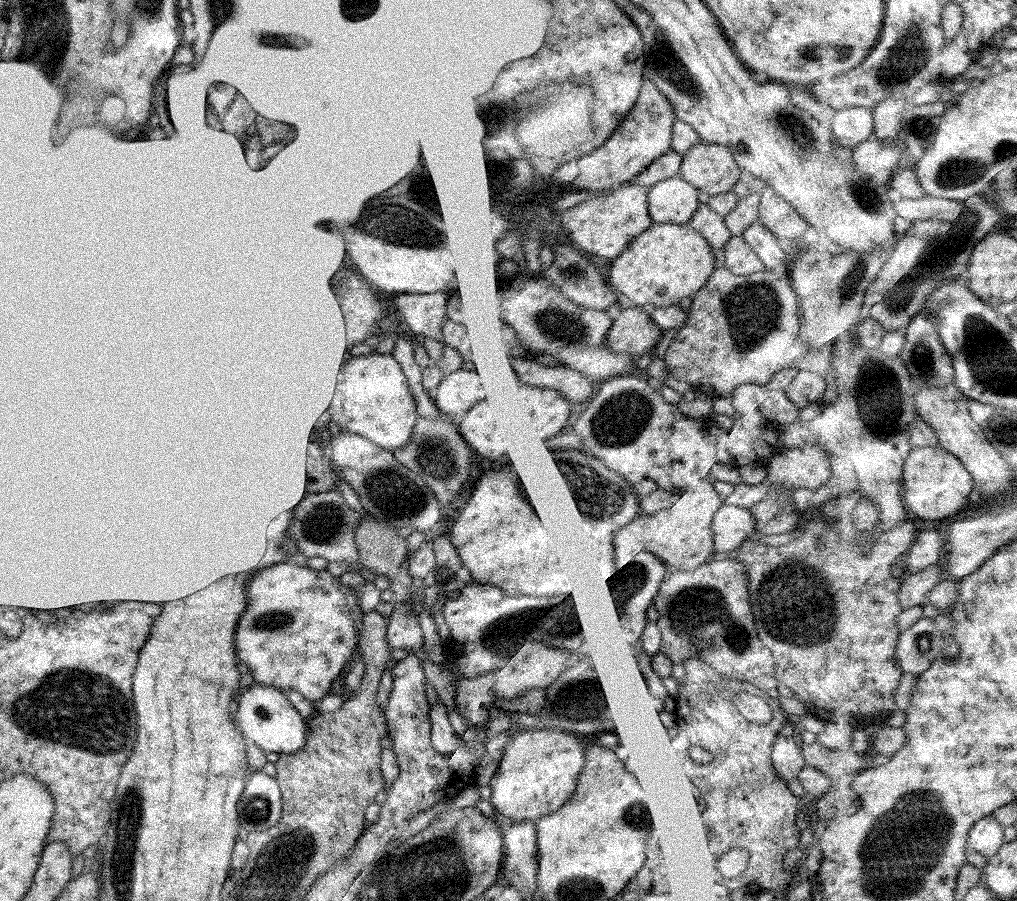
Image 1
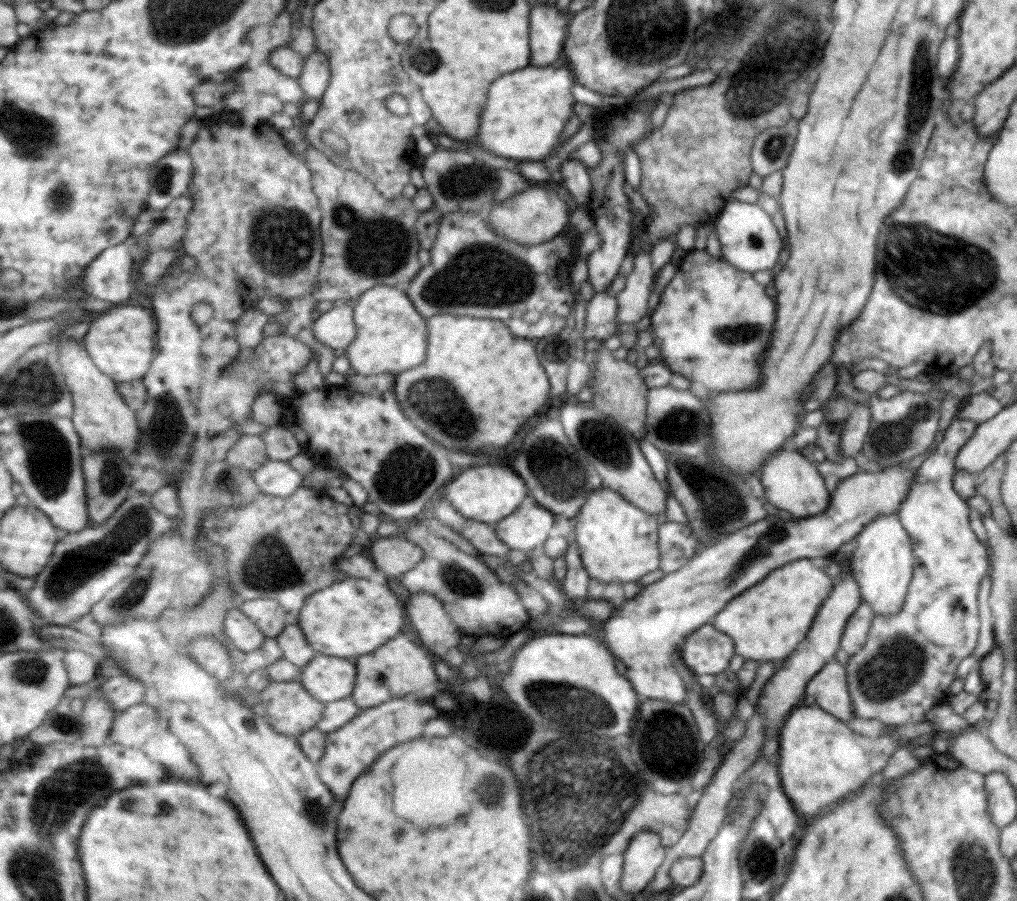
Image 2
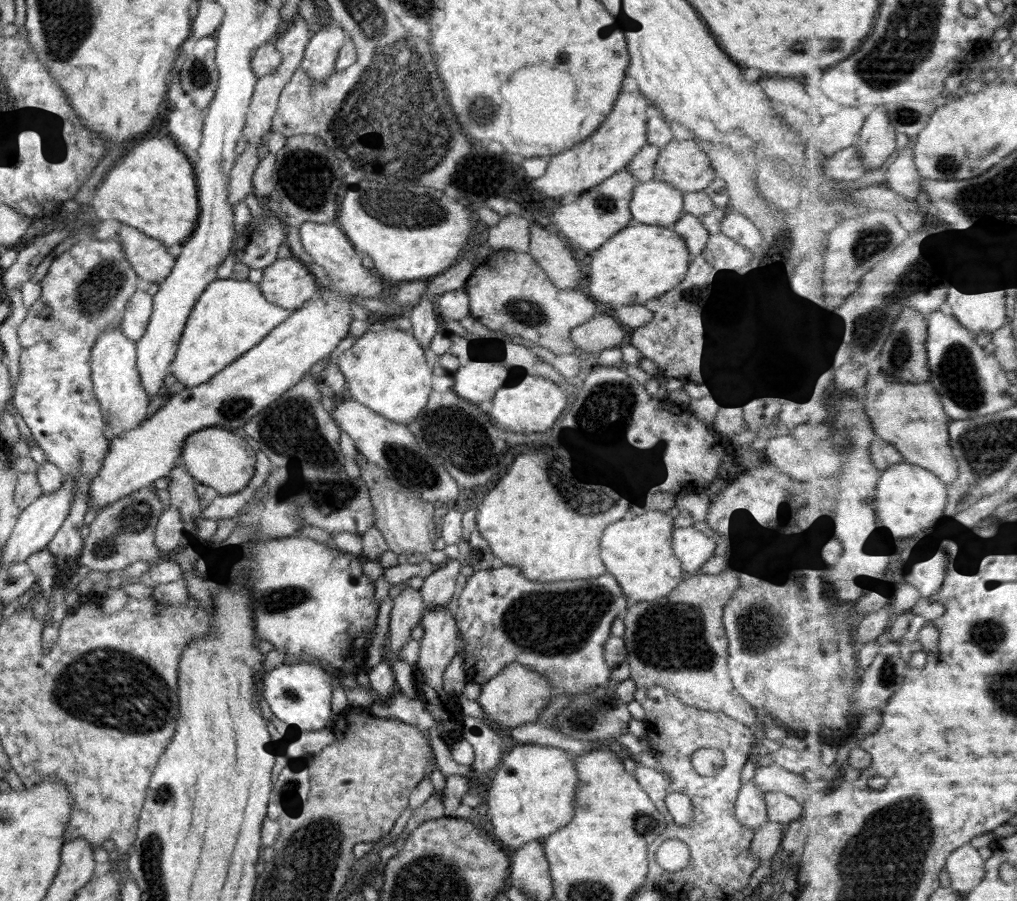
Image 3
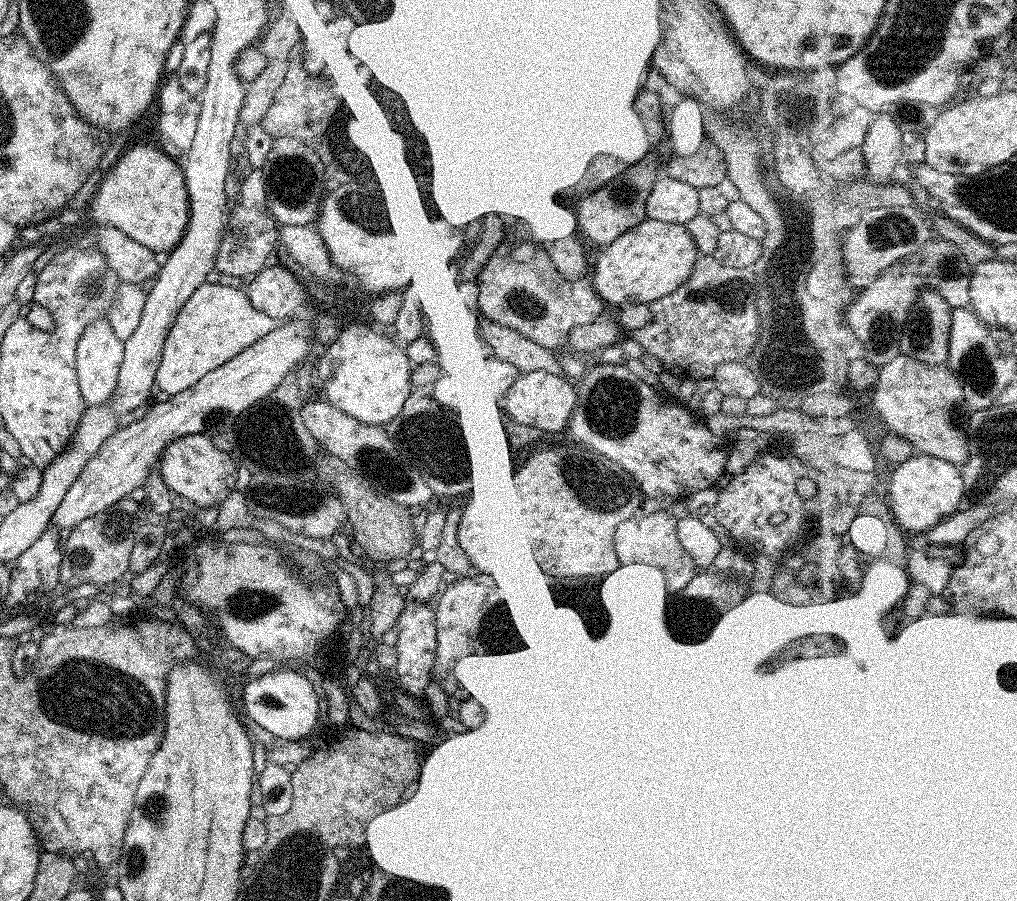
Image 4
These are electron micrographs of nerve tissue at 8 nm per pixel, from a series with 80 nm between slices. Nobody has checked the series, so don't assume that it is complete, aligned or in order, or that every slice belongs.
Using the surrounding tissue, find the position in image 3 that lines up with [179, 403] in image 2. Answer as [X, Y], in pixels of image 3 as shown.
[841, 450]

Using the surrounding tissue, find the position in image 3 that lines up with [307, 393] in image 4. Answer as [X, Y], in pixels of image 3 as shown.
[328, 385]

